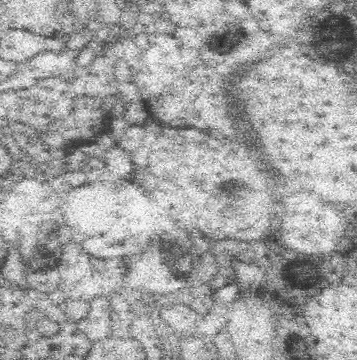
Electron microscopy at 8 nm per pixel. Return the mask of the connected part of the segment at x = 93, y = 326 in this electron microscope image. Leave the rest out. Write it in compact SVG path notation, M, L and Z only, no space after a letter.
M97 297L88 303L88 315L85 320L76 322L76 328L92 344L111 336L106 297Z

